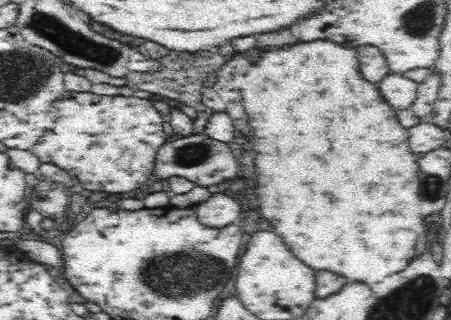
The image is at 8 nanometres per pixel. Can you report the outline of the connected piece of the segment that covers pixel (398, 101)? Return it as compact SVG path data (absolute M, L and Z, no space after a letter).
M389 72L377 81L376 89L382 94L384 102L392 110L407 109L412 102L416 83L404 78L401 74Z

